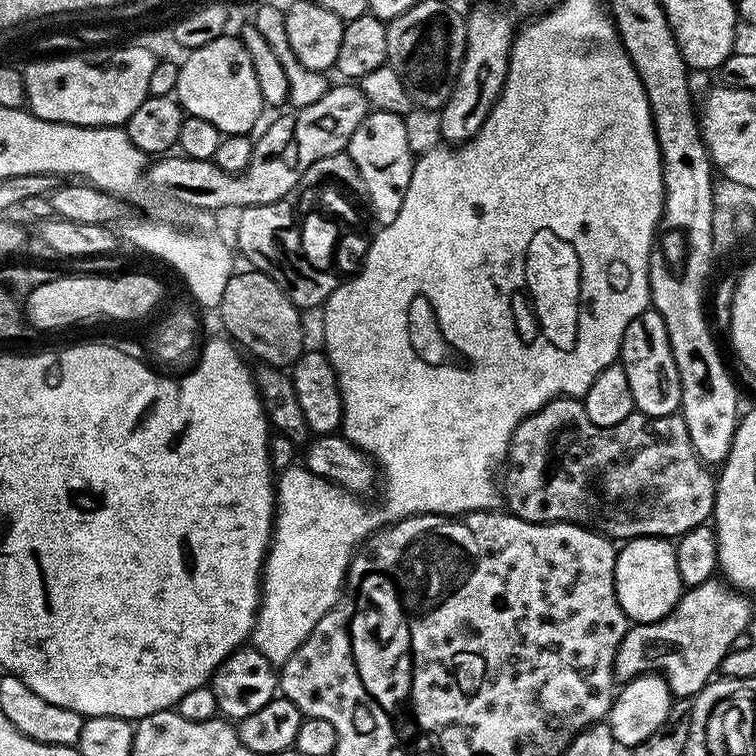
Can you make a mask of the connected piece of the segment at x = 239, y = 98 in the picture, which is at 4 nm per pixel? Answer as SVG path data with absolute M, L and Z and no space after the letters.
M225 34L206 42L206 46L191 49L180 64L175 97L185 113L206 118L210 126L218 126L224 136L242 136L251 133L260 111L266 105L258 90L254 62L246 54L246 46L235 35Z

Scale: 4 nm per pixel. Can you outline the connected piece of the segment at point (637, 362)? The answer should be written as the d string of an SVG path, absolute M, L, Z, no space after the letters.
M654 310L638 314L634 322L626 326L626 334L620 343L619 363L624 365L630 382L630 394L636 403L635 411L648 416L671 416L680 407L680 379L674 354L670 350L670 338L666 334L666 322Z

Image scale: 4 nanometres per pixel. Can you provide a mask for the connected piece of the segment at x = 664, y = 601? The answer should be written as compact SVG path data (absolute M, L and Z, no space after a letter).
M637 536L627 541L616 553L614 582L618 602L629 621L649 624L670 614L682 595L673 541L662 536Z

